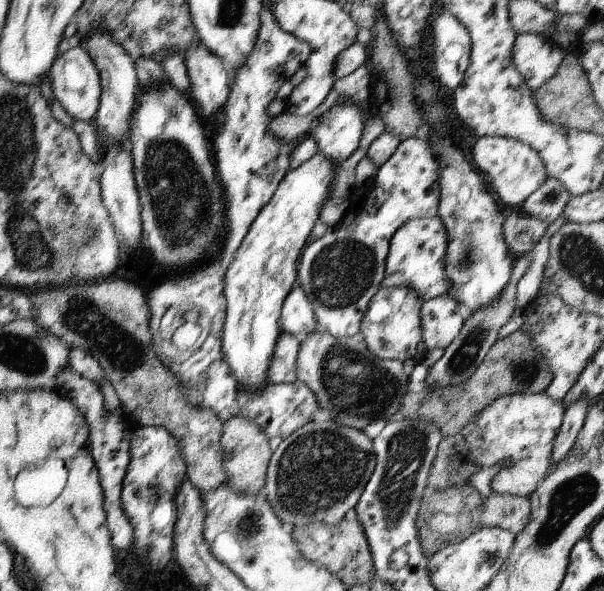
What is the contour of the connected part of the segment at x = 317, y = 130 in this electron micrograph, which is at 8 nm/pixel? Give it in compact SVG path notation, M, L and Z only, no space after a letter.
M356 103L335 104L314 119L308 131L316 142L318 153L338 166L358 149L365 121L365 112Z

